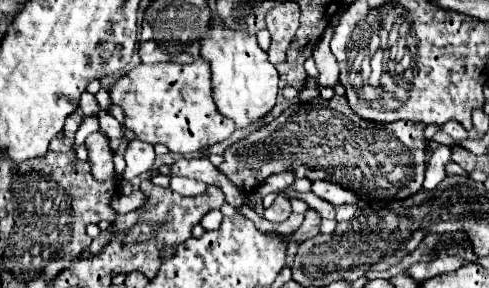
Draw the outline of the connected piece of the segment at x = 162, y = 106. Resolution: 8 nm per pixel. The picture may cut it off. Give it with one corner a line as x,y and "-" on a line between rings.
200,56
190,64
138,64
128,74
116,78
108,92
112,102
124,108
124,126
130,128
138,140
164,144
170,152
188,154
222,142
234,132
232,120
220,114
212,100
210,80
210,64

